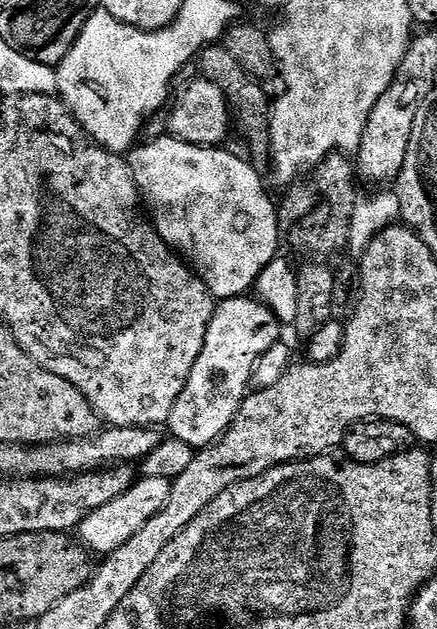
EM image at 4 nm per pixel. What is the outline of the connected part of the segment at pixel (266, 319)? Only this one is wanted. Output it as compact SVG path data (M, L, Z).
M244 294L216 303L215 313L205 335L205 346L201 346L201 354L173 406L169 421L170 435L185 442L190 448L198 450L207 447L208 444L214 444L230 428L239 413L239 407L243 405L243 399L249 395L252 372L259 359L270 347L280 343L281 321L275 317L274 309L258 298L250 300L251 298L250 295Z

